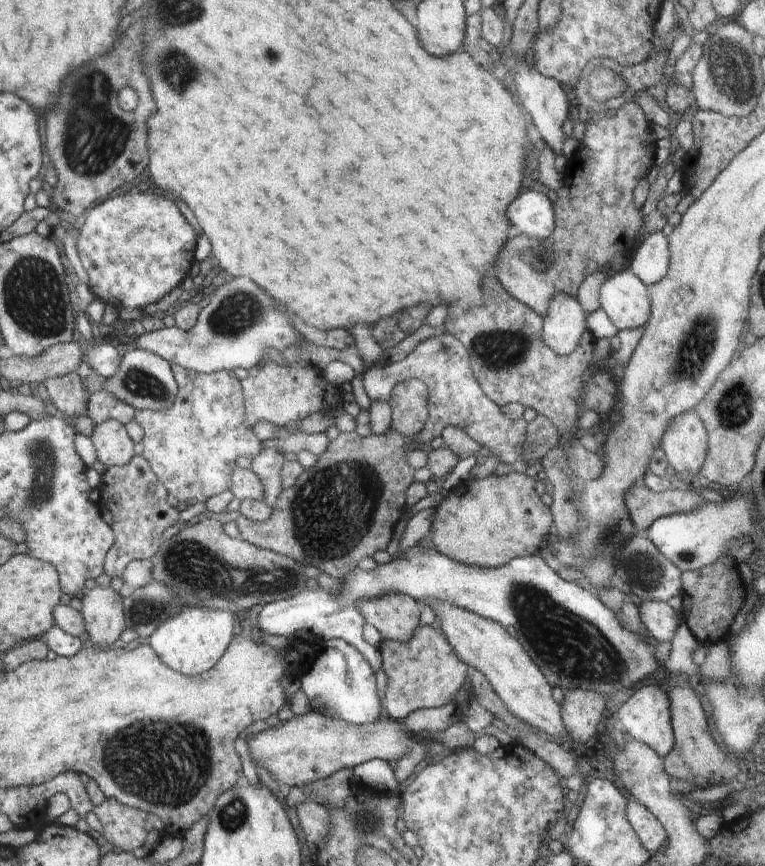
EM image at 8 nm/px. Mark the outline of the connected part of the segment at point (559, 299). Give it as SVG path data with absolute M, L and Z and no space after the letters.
M556 291L543 316L544 342L559 355L570 354L588 330L587 314L574 295Z

